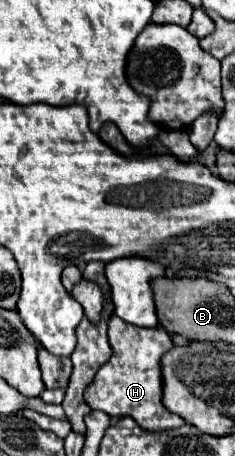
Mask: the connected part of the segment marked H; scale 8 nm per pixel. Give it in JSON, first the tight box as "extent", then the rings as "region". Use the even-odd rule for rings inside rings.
{"extent":[85,315,183,431],"region":[[[117,315],[109,321],[109,345],[113,349],[111,359],[97,371],[93,383],[85,391],[85,401],[91,409],[105,411],[111,417],[133,417],[147,431],[175,429],[183,425],[179,415],[173,415],[163,405],[163,375],[161,355],[173,349],[173,337],[165,329],[139,329],[125,323]]]}

